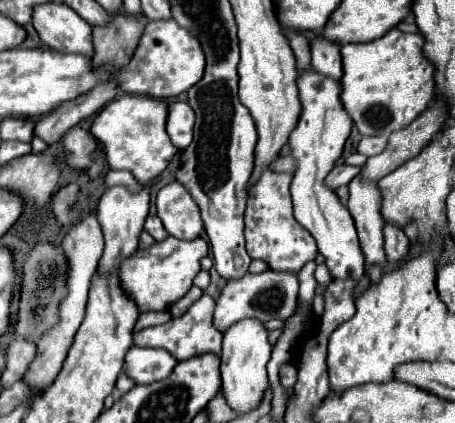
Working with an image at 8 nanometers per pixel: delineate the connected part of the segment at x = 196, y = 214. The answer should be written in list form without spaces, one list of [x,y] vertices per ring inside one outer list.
[[[172,182],[158,192],[156,208],[160,220],[172,236],[180,240],[202,236],[204,224],[200,218],[200,208],[196,202],[192,202],[192,196],[178,182]]]

